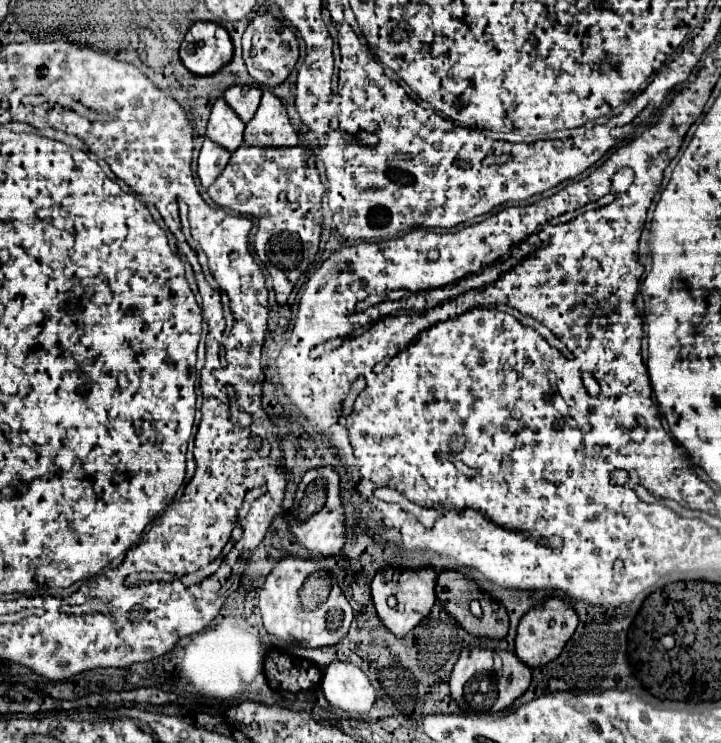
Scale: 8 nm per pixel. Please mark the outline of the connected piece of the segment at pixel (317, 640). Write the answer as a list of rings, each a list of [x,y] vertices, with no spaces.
[[[288,556],[276,564],[276,568],[268,574],[266,584],[260,592],[260,612],[262,612],[264,628],[268,630],[268,634],[284,642],[296,642],[304,648],[334,646],[348,634],[352,622],[352,608],[344,598],[342,590],[338,586],[332,586],[326,602],[322,602],[316,610],[304,610],[298,598],[298,590],[304,586],[310,574],[312,574],[310,560],[298,560]]]

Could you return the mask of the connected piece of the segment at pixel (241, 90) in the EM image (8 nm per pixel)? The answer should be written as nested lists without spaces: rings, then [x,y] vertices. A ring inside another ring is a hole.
[[[234,86],[224,92],[224,100],[242,122],[248,122],[258,110],[262,90],[256,86]]]

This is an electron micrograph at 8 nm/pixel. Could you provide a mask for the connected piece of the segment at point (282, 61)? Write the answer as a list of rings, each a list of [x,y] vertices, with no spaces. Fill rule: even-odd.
[[[270,14],[256,16],[248,24],[242,36],[242,48],[244,48],[244,62],[248,68],[248,74],[262,88],[274,88],[282,84],[298,60],[298,40],[296,40],[294,30],[288,26],[282,26],[282,22]]]

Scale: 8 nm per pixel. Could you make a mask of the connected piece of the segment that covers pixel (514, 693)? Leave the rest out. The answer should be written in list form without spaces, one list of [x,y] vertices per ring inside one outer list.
[[[466,648],[462,650],[452,674],[450,674],[450,692],[454,702],[462,712],[474,714],[498,714],[514,704],[530,686],[530,668],[522,664],[514,652],[482,650],[482,648]]]

